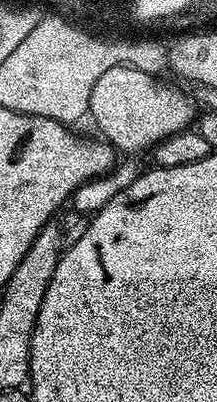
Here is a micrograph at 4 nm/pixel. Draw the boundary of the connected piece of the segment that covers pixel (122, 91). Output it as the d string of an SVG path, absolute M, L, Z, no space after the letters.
M125 66L110 68L98 77L89 97L89 118L116 151L139 154L142 150L154 149L156 143L180 134L196 121L197 106L192 95L162 80L149 72Z

